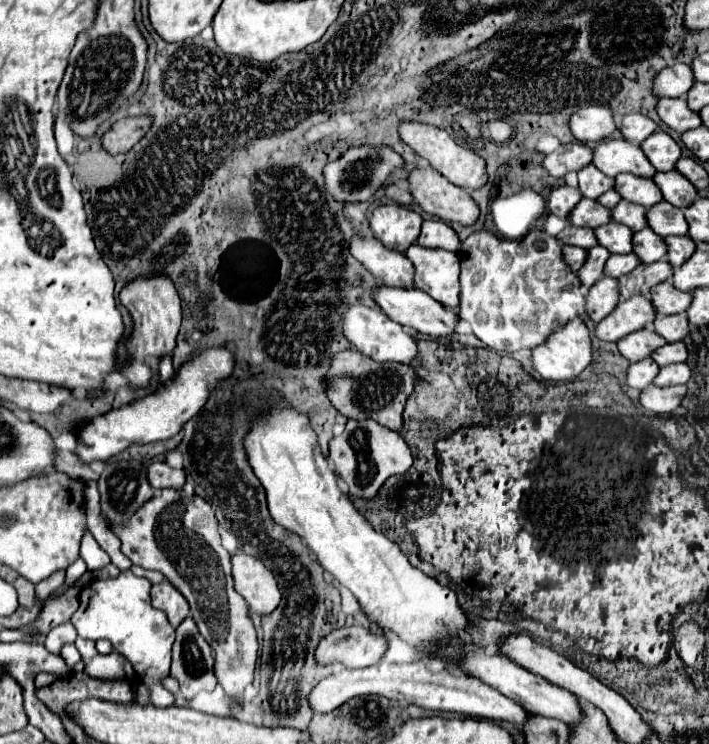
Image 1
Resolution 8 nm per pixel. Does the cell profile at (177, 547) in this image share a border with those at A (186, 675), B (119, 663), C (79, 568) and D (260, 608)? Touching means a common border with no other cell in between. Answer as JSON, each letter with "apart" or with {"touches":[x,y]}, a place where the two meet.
{"A":{"touches":[208,644]},"B":"apart","C":"apart","D":{"touches":[234,585]}}

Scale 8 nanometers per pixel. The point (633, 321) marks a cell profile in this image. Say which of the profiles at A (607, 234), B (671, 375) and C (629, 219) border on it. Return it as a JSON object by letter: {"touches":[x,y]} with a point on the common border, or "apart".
{"A":"apart","B":"apart","C":"apart"}

